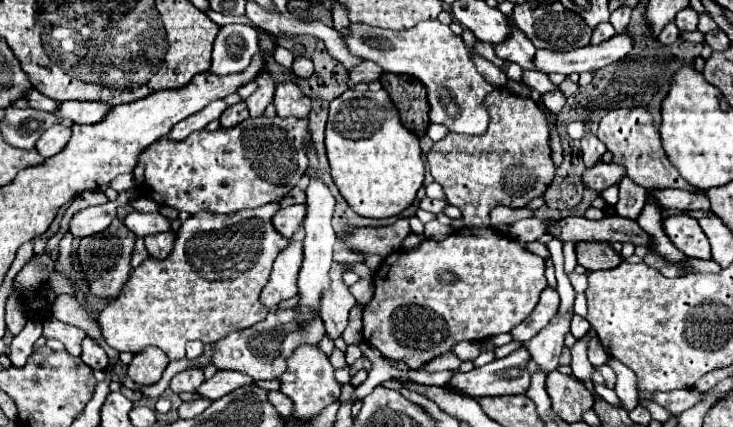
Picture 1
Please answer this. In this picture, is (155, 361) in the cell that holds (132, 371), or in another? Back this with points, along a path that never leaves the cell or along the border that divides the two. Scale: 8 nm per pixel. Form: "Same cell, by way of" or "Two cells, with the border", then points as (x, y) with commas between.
Same cell, by way of (146, 365)

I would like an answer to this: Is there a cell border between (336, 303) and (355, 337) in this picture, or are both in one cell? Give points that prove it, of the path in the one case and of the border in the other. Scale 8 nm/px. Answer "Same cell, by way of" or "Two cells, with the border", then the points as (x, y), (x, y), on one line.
Two cells, with the border (342, 336), (348, 324), (349, 312), (353, 309), (353, 306), (356, 304), (356, 301)

